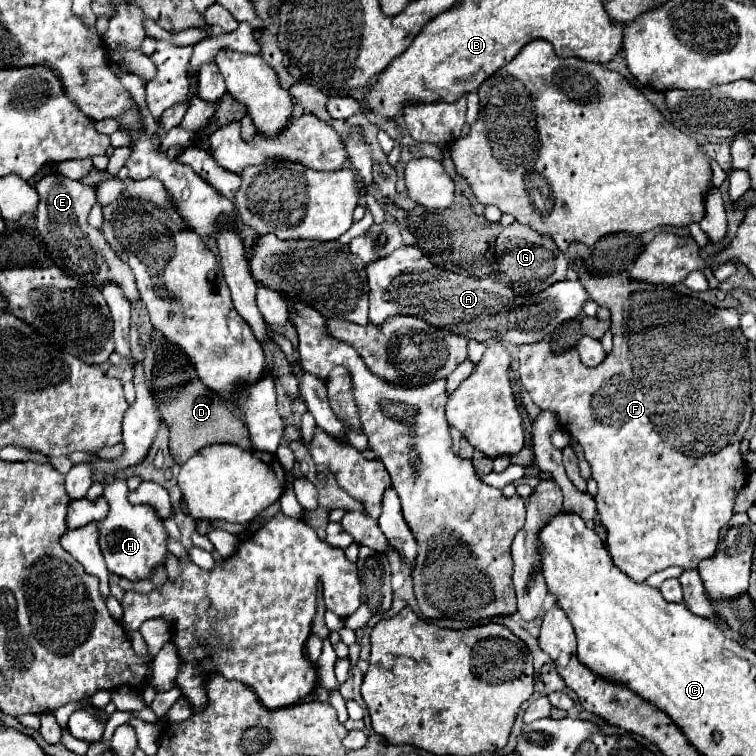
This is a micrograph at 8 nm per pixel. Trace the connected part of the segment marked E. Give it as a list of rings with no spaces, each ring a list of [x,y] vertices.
[[[60,174],[44,176],[36,182],[36,190],[40,194],[40,204],[36,210],[36,228],[40,236],[44,238],[44,244],[48,248],[50,258],[58,264],[58,268],[64,270],[64,274],[74,276],[82,284],[100,286],[104,282],[116,282],[122,286],[124,296],[128,300],[138,298],[138,290],[134,284],[132,270],[116,250],[104,240],[104,234],[88,224],[90,208],[96,204],[96,194],[90,186],[84,186],[82,182],[68,180]]]

